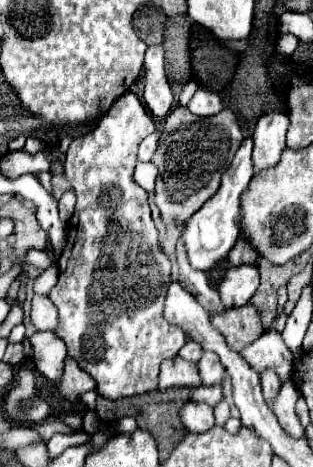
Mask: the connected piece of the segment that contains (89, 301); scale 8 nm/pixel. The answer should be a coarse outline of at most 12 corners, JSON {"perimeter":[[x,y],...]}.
{"perimeter":[[122,94],[64,160],[54,334],[118,400],[186,344]]}

